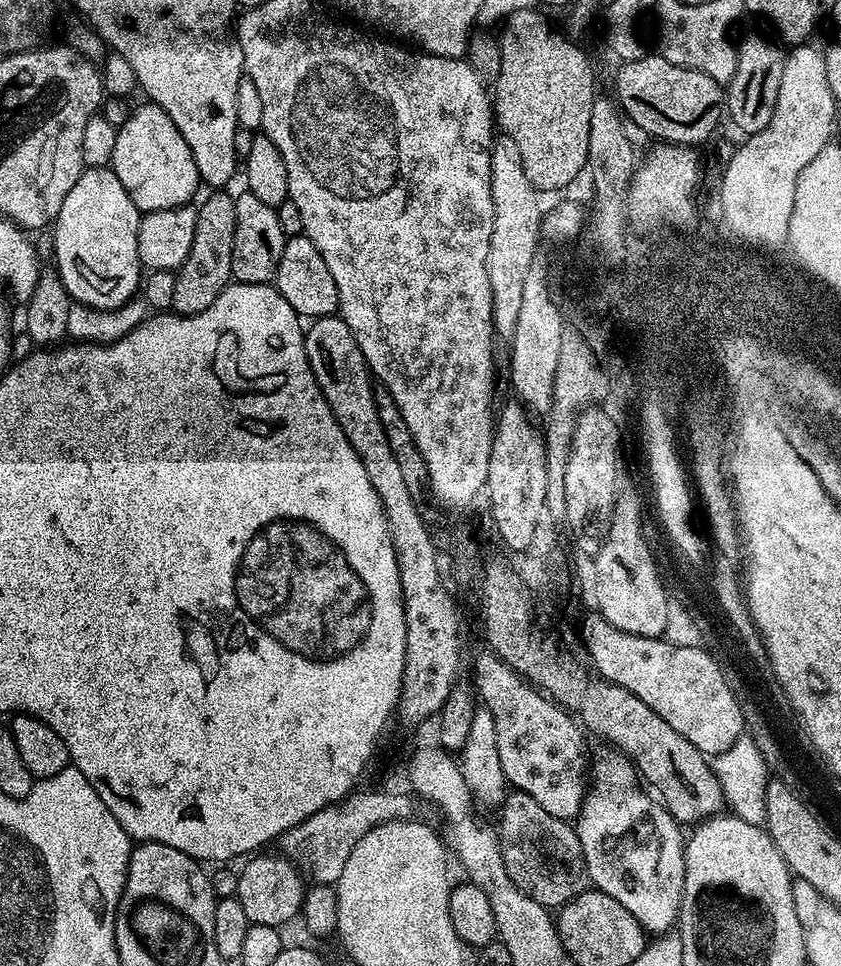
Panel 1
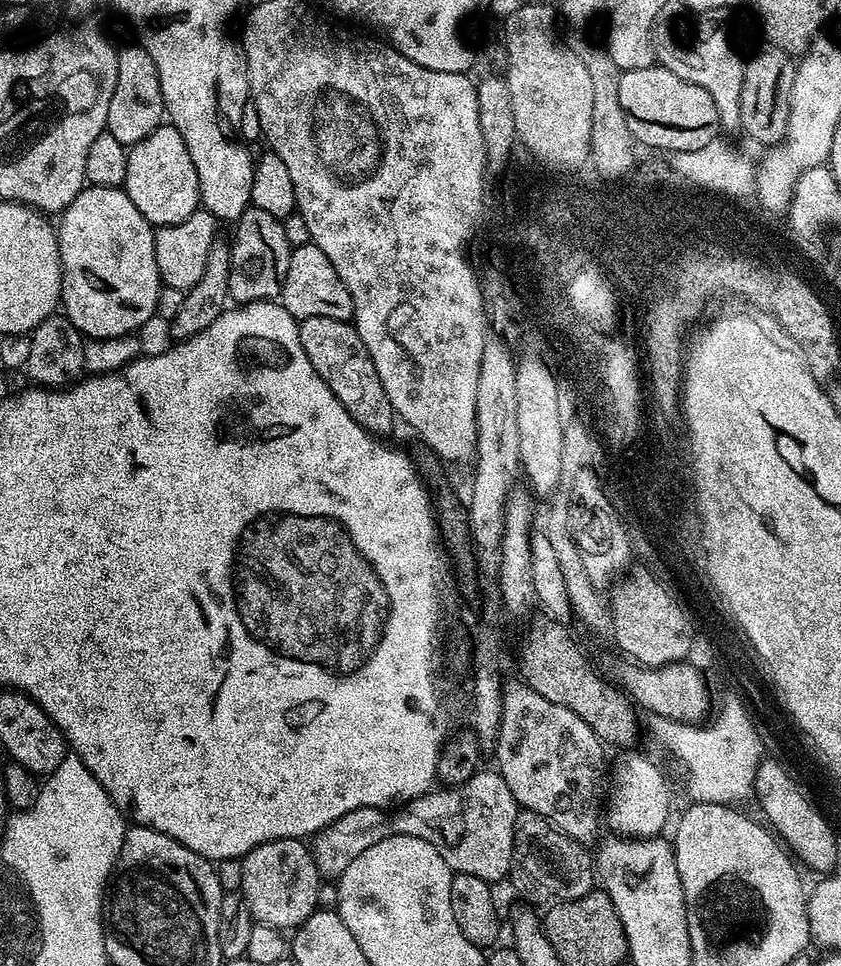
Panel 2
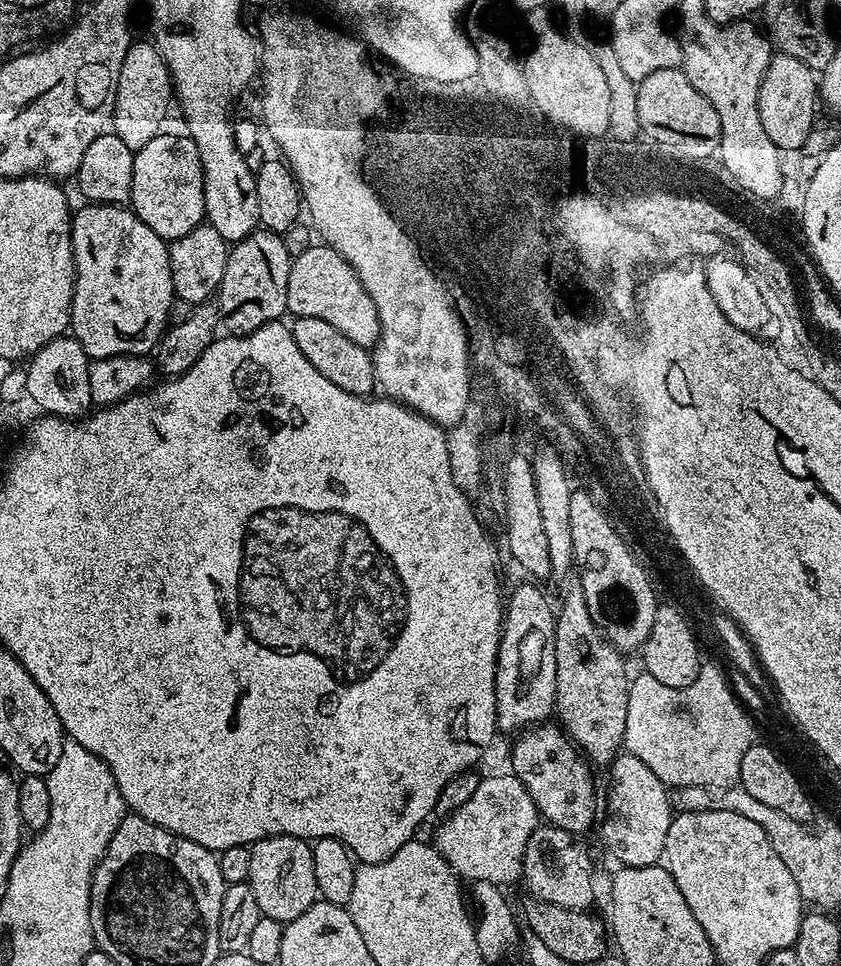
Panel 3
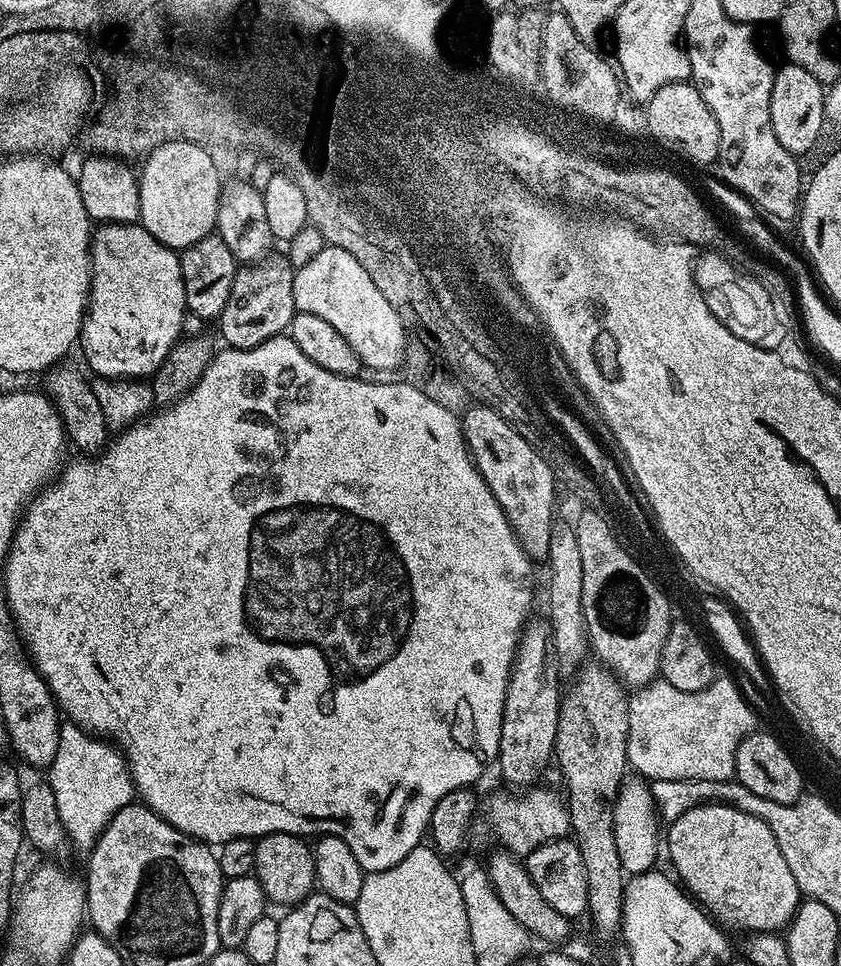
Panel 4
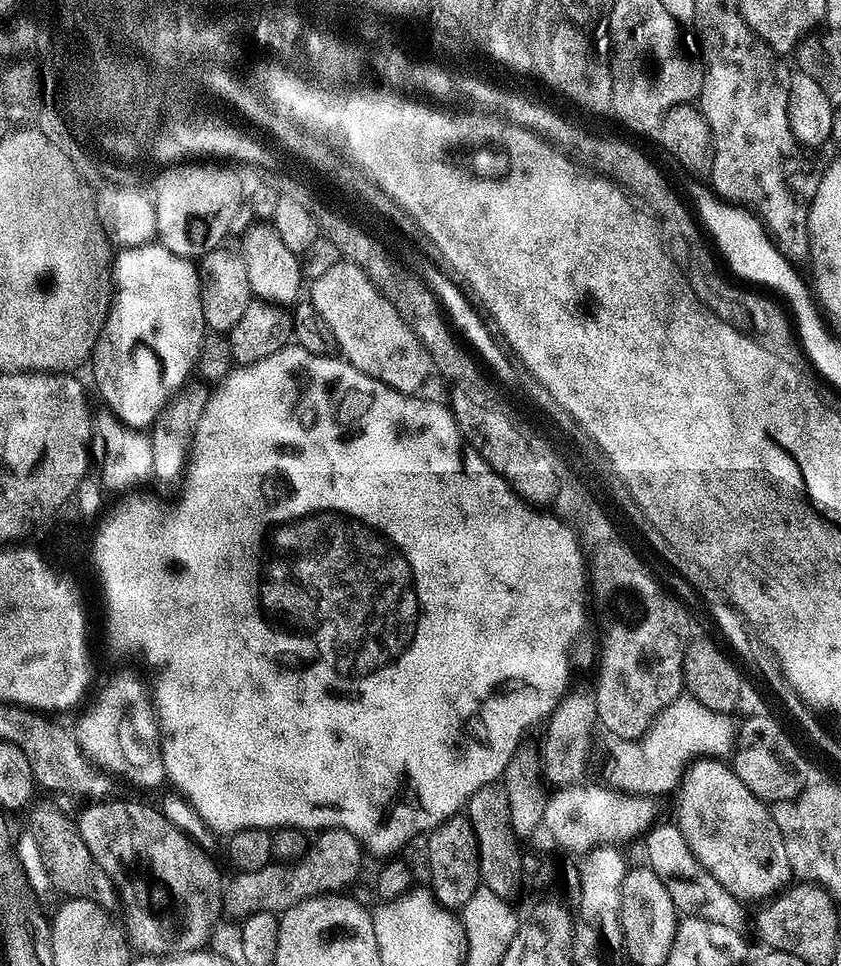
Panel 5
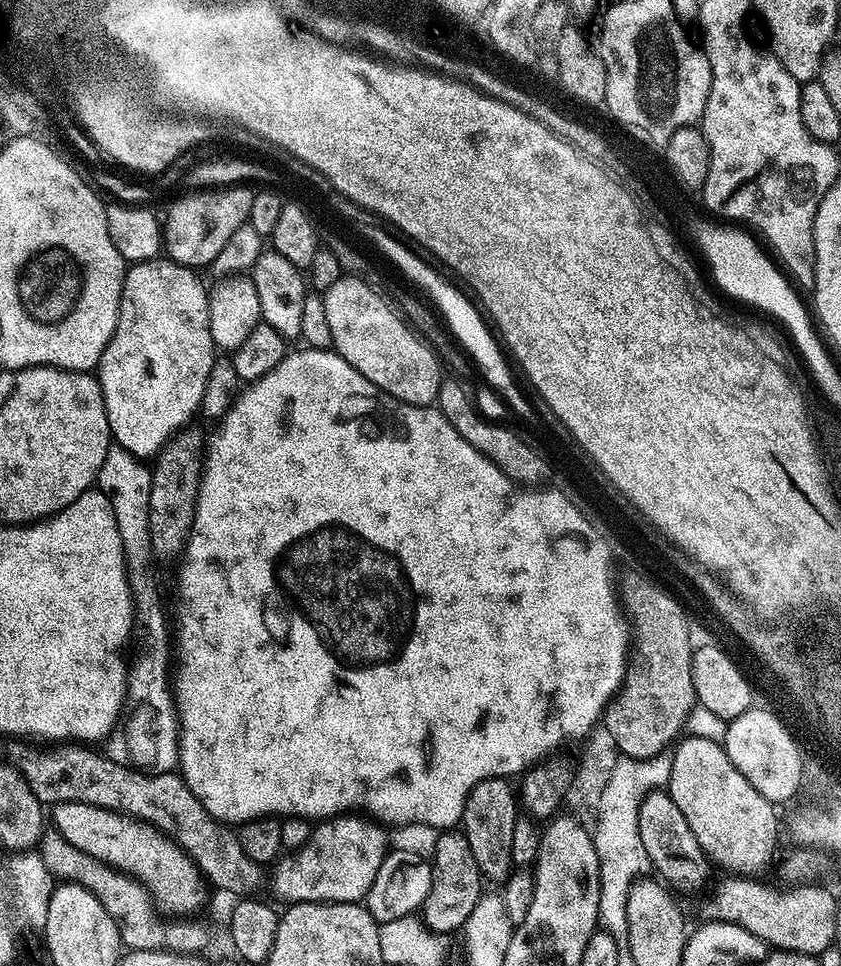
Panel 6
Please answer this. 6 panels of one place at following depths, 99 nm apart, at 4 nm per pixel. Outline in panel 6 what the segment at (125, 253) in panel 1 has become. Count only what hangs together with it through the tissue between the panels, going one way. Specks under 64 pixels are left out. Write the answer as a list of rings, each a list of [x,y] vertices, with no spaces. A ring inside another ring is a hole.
[[[167,258],[141,260],[124,274],[120,317],[106,350],[102,350],[98,379],[113,441],[141,458],[155,457],[191,416],[201,411],[203,391],[218,357],[210,334],[209,289],[196,276],[193,269]]]

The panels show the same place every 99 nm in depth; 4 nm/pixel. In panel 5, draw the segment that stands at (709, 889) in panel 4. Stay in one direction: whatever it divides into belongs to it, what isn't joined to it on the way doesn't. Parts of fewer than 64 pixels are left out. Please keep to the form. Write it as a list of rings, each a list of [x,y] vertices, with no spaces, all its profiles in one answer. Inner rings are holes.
[[[693,759],[683,771],[678,785],[679,794],[674,817],[676,827],[694,858],[706,870],[710,870],[710,874],[714,874],[714,878],[718,878],[718,882],[722,882],[722,886],[730,890],[730,894],[734,894],[741,902],[764,902],[775,897],[793,879],[790,858],[786,858],[786,846],[782,842],[782,834],[778,834],[778,826],[774,826],[769,805],[757,798],[723,759]]]

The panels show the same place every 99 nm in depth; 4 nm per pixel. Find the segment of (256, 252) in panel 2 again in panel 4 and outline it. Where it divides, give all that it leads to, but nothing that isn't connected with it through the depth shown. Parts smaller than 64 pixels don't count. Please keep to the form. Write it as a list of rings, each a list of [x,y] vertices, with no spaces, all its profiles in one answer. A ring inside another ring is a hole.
[[[283,259],[271,260],[237,271],[230,298],[218,317],[220,336],[229,348],[256,349],[262,342],[281,335],[297,313],[292,285],[294,269]]]

